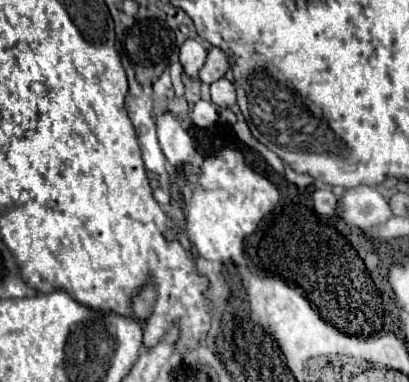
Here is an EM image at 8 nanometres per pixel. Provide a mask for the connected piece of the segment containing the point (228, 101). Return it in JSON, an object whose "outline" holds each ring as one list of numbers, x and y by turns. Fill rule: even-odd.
{"outline":[[219,79,211,85,211,101,219,107,235,105,235,87,227,79]]}

